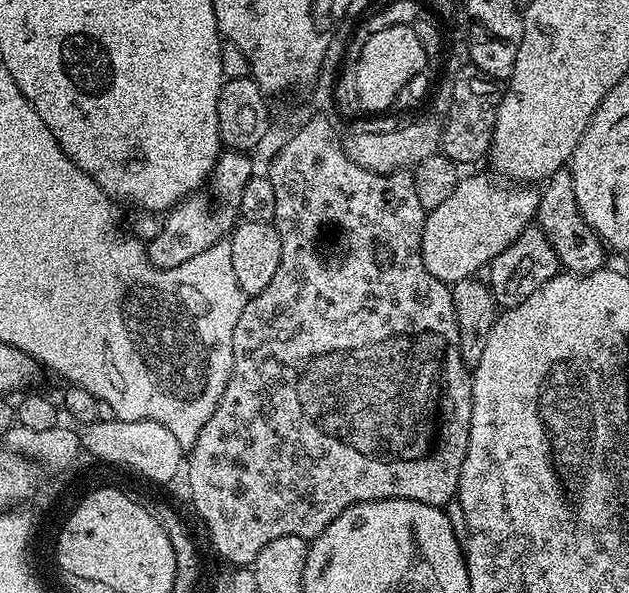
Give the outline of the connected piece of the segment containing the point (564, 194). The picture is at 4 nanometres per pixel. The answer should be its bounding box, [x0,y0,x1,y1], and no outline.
[534,169,606,275]

